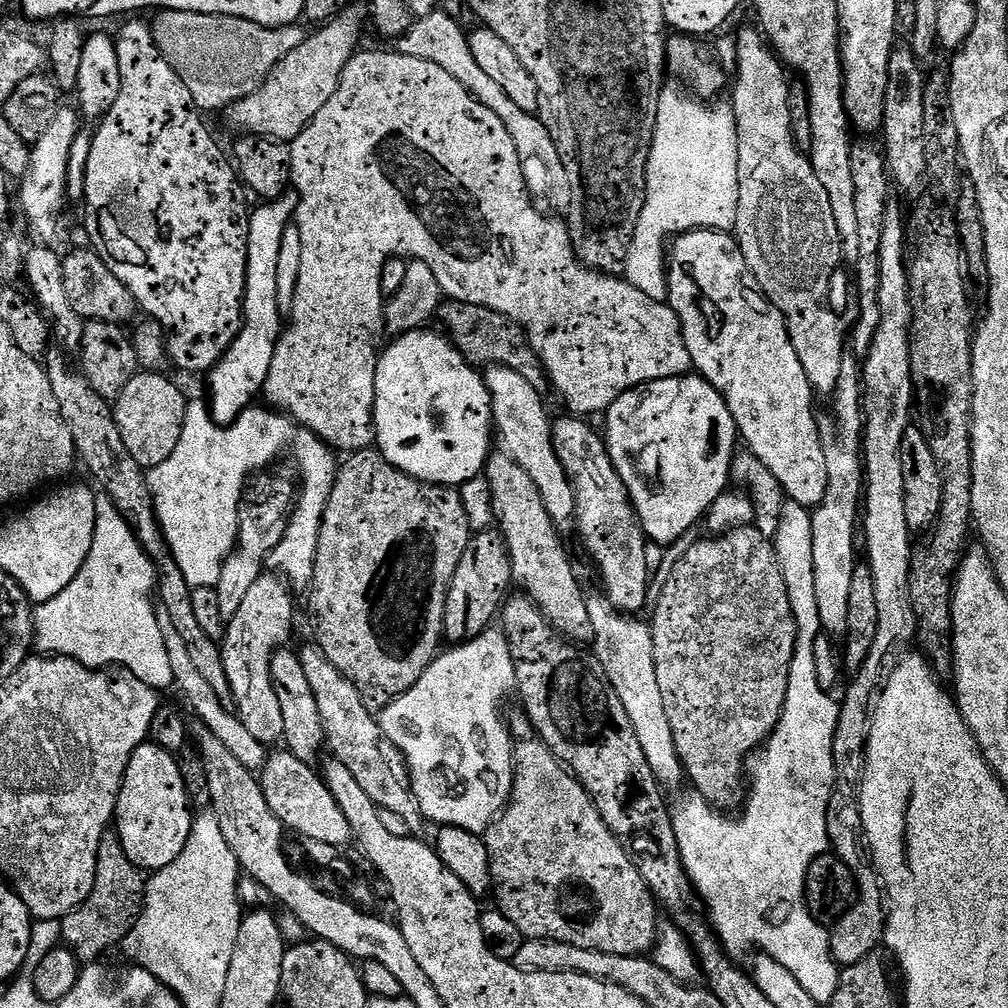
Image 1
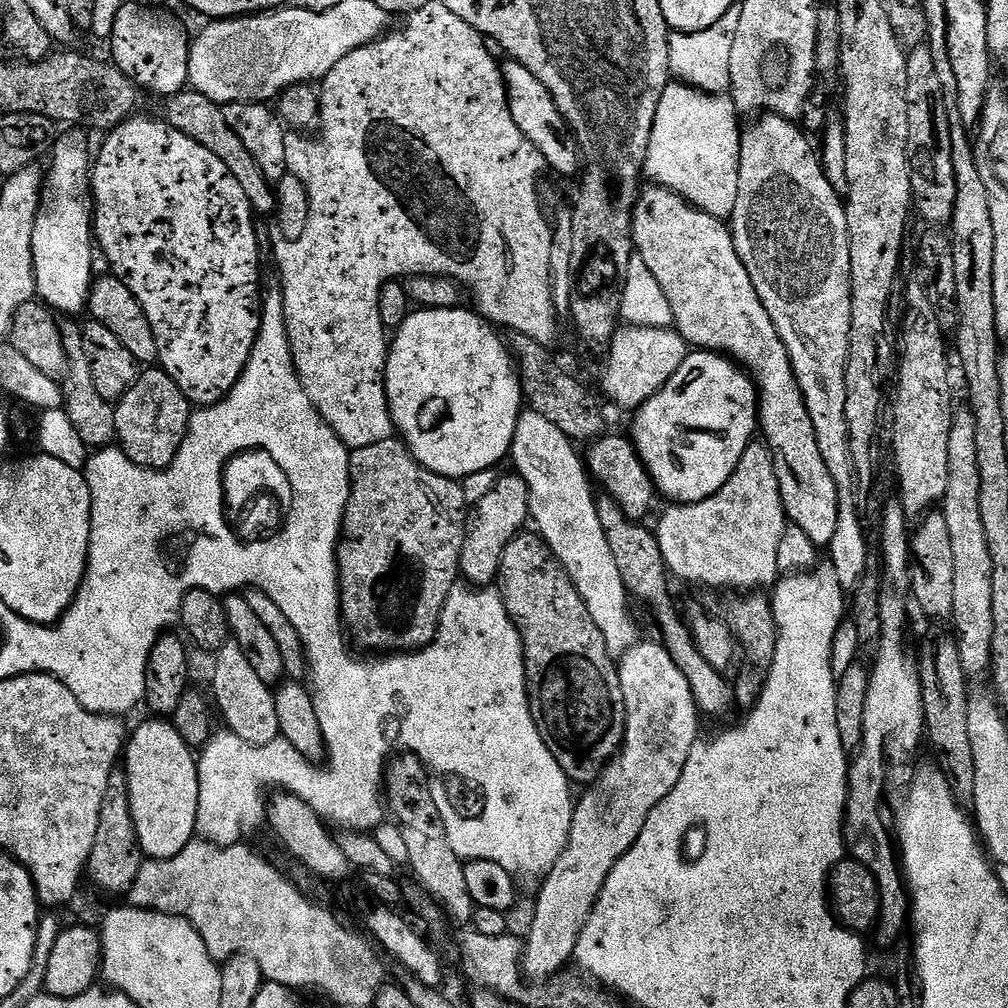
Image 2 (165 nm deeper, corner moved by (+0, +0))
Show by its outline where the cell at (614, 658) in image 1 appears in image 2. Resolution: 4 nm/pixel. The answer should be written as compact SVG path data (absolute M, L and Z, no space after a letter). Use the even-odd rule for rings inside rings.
M524 410L516 419L510 460L516 463L515 471L524 479L528 487L532 503L530 520L533 525L536 523L535 531L550 546L550 550L566 570L570 582L574 582L578 594L582 594L582 602L586 602L586 610L590 610L590 618L594 618L598 630L602 630L602 638L606 638L606 646L612 651L613 657L619 658L631 648L635 648L641 636L639 630L636 629L636 620L632 617L631 610L628 609L630 597L622 582L622 574L618 570L618 565L614 562L610 542L606 542L602 522L598 522L598 510L596 509L598 496L597 493L592 493L594 484L590 479L585 457L581 453L580 456L576 453L575 446L577 447L572 438L564 434L562 430L558 430L546 418L542 418L540 414L531 410Z

